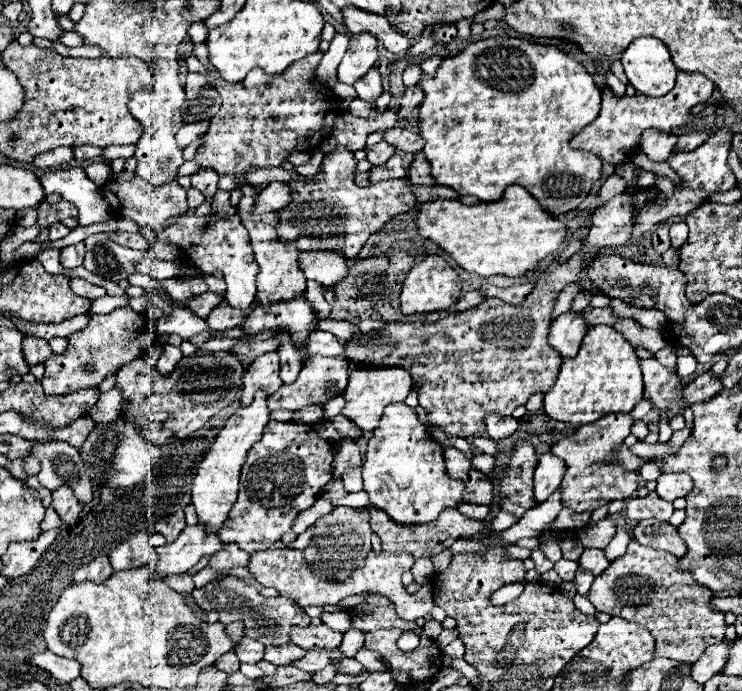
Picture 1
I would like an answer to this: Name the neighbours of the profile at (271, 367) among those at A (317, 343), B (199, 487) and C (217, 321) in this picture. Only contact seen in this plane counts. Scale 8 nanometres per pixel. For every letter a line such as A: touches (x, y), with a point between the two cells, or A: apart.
A: apart
B: touches (253, 397)
C: apart

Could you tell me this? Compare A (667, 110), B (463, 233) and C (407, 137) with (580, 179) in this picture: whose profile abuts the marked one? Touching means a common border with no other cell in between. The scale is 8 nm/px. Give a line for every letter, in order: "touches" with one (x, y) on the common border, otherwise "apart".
A: touches (585, 127)
B: touches (530, 195)
C: touches (424, 139)

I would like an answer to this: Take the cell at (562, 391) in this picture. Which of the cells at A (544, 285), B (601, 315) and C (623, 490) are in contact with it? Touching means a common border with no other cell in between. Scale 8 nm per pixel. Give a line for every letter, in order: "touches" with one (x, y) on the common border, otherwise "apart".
A: touches (556, 378)
B: touches (599, 325)
C: touches (601, 417)

